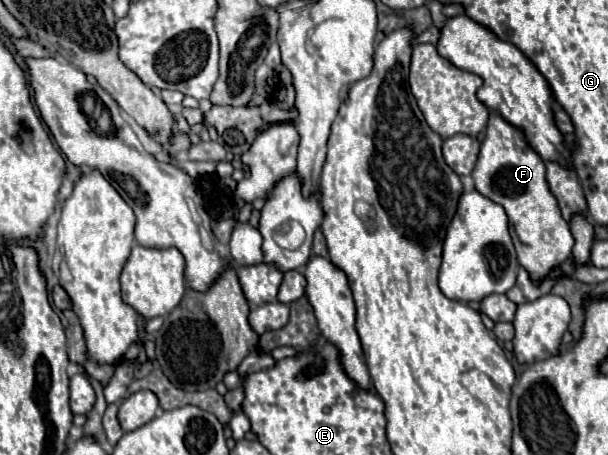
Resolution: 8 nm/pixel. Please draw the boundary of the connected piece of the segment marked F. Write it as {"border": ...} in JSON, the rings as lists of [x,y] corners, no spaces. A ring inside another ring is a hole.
{"border":[[[492,112],[472,178],[476,190],[482,196],[490,198],[506,210],[518,262],[530,272],[534,282],[540,282],[554,266],[570,258],[574,246],[570,226],[560,216],[560,210],[556,208],[556,198],[552,196],[544,174],[544,162],[526,144],[522,132],[510,126],[500,114]]]}

